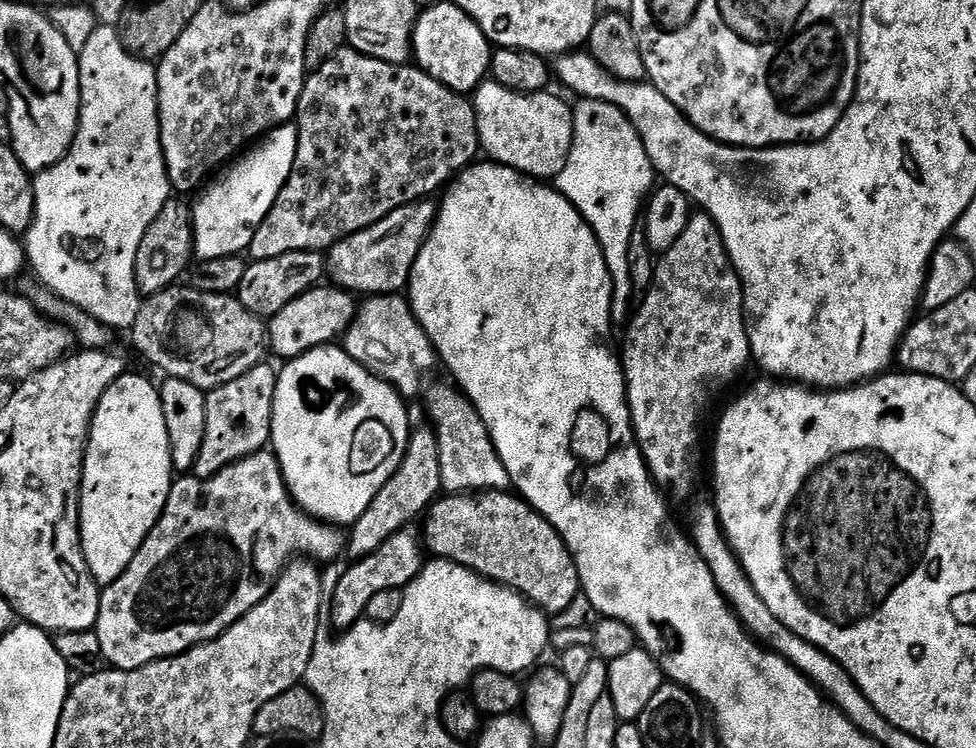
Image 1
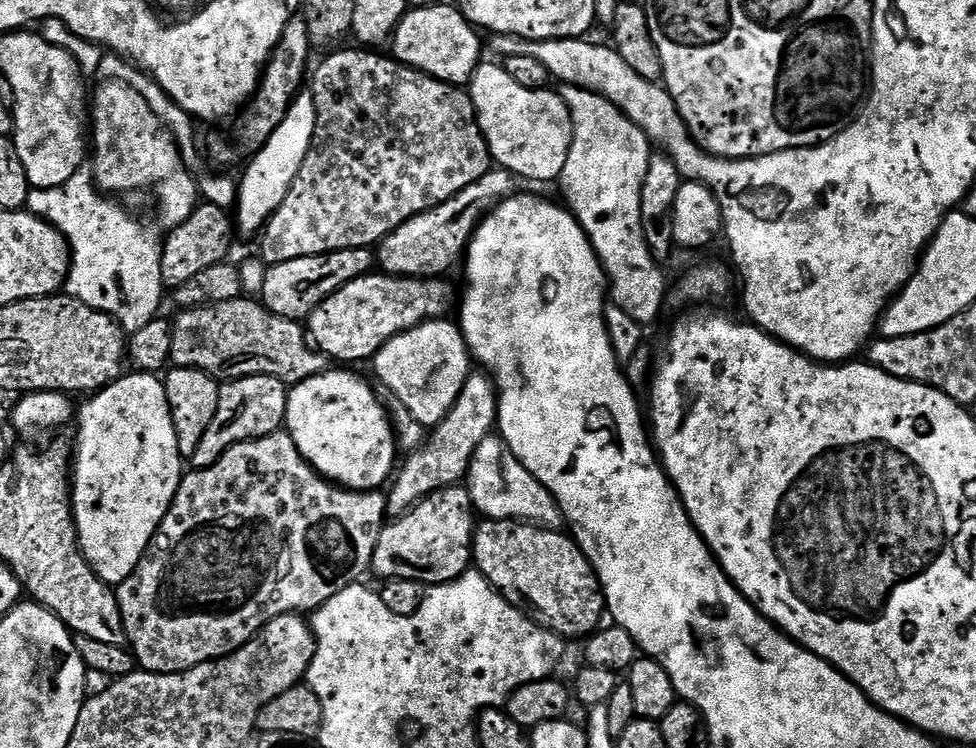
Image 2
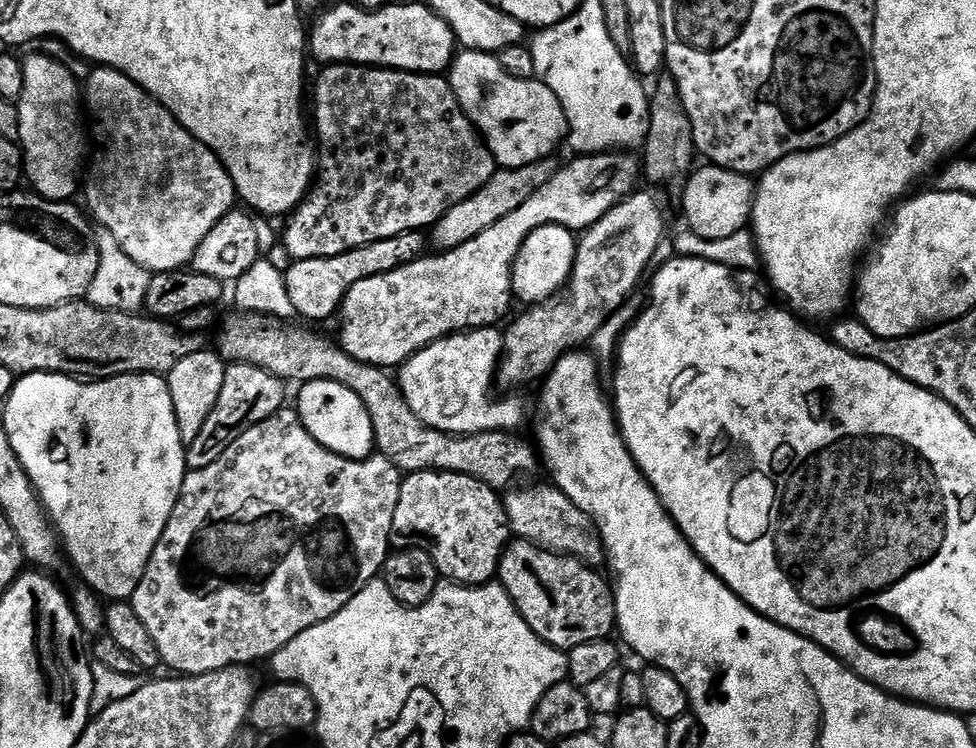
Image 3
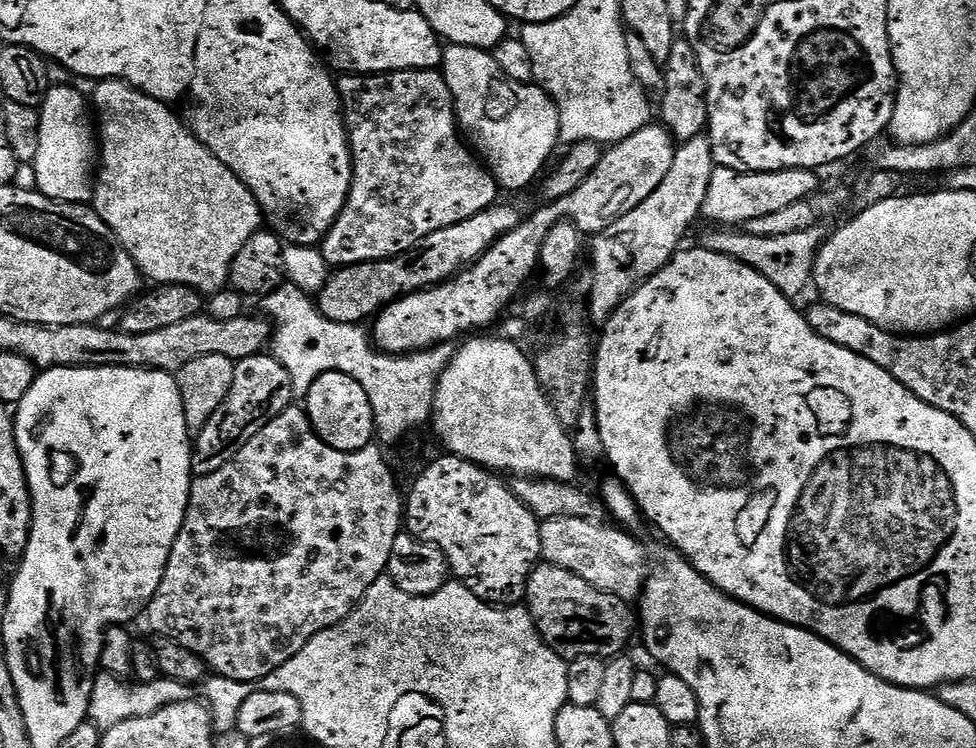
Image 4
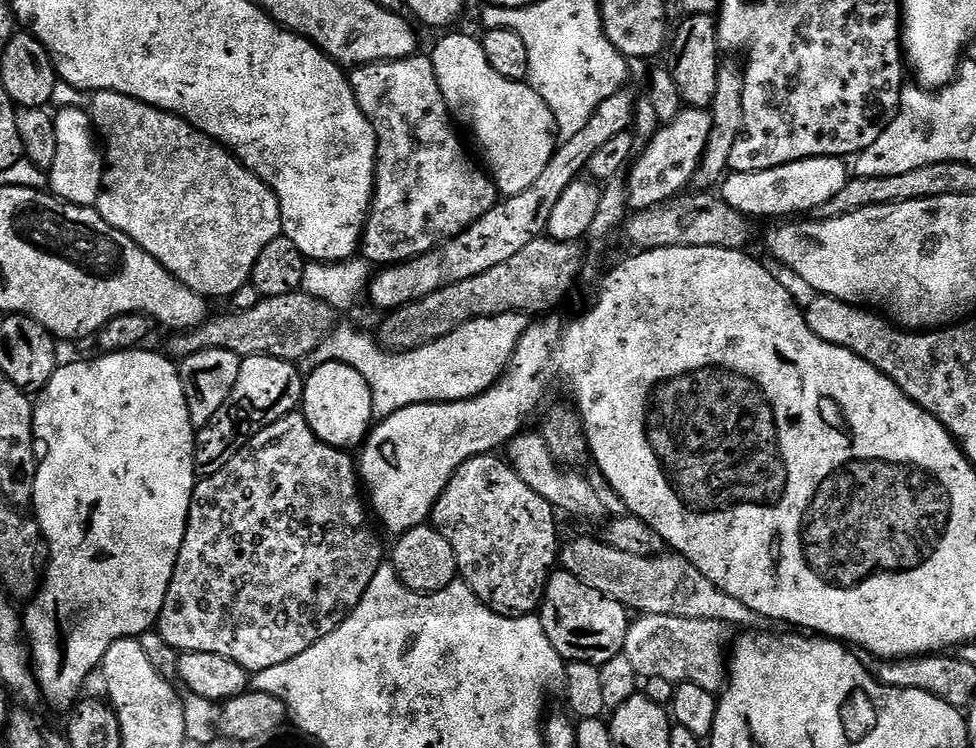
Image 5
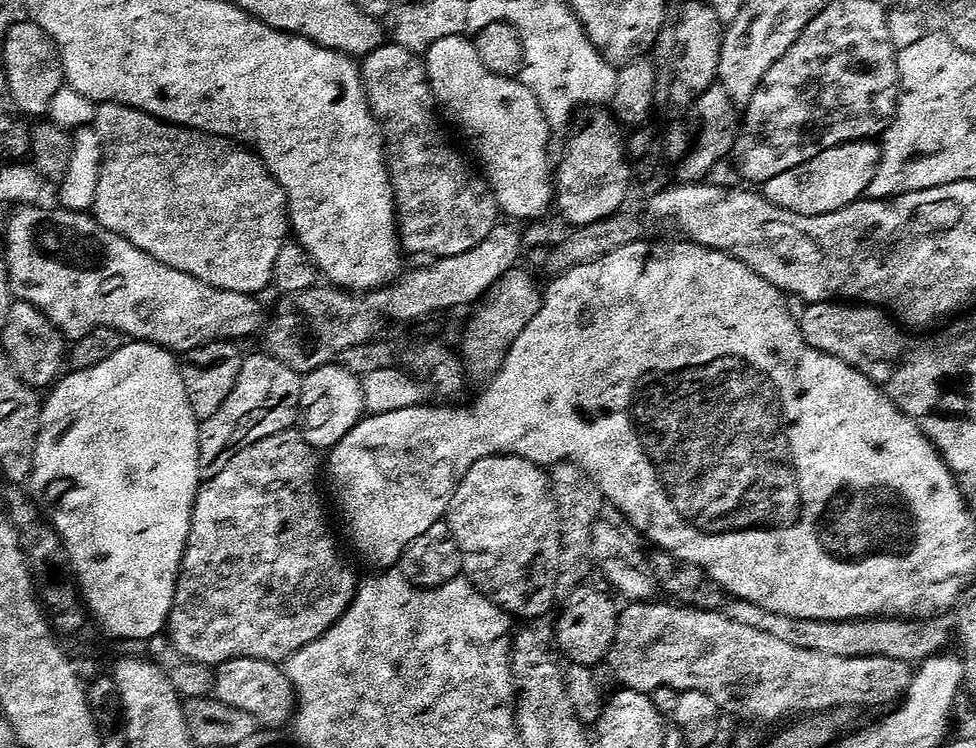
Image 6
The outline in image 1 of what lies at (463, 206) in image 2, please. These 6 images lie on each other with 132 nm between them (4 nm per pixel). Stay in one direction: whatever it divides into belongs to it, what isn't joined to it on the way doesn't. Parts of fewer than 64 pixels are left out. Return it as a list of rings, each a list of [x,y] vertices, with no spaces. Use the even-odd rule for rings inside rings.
[[[431,199],[418,200],[414,204],[407,204],[374,222],[366,230],[358,230],[358,234],[350,234],[344,240],[333,244],[326,252],[326,272],[331,283],[335,287],[344,289],[345,292],[370,296],[391,296],[400,294],[408,287],[408,279],[412,277],[414,262],[426,242],[426,238],[432,233],[432,225],[436,223],[437,205]]]

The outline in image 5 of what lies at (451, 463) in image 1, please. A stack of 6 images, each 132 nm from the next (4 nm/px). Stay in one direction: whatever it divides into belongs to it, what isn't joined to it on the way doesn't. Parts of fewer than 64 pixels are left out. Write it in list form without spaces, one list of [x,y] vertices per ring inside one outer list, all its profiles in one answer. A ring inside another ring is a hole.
[[[596,538],[572,540],[565,548],[563,545],[559,549],[558,560],[563,571],[574,574],[594,590],[617,600],[636,614],[666,614],[678,618],[716,620],[725,626],[754,626],[760,622],[756,612],[710,582],[710,578],[706,578],[706,574],[702,574],[702,570],[694,566],[691,560],[679,554],[667,555],[652,556],[647,560],[640,552],[623,552],[611,548],[603,539]]]

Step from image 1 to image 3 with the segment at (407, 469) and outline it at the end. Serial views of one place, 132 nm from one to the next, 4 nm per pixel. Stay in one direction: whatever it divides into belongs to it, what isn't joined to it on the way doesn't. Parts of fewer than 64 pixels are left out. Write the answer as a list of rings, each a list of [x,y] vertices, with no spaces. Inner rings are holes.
[[[633,191],[627,200],[613,206],[579,237],[572,277],[566,285],[568,297],[529,307],[508,329],[503,329],[504,352],[495,378],[499,387],[501,384],[508,388],[504,390],[514,390],[518,384],[543,381],[567,352],[583,349],[587,340],[594,339],[596,331],[639,286],[648,263],[655,261],[658,246],[666,240],[659,202],[650,193],[640,191]]]

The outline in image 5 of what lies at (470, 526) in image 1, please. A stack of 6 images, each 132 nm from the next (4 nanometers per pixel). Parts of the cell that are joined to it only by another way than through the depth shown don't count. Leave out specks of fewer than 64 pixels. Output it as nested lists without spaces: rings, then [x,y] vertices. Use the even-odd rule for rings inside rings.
[[[563,570],[553,571],[548,577],[548,585],[544,591],[544,600],[540,603],[538,615],[546,630],[546,638],[550,638],[554,650],[558,650],[558,654],[563,656],[565,661],[581,660],[597,666],[606,664],[615,656],[621,655],[630,623],[630,612],[624,605],[594,590],[574,574]]]

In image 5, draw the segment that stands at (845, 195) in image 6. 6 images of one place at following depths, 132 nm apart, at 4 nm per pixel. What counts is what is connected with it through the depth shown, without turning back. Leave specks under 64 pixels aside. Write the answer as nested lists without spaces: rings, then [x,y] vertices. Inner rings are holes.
[[[815,156],[809,160],[790,162],[761,172],[732,172],[725,175],[718,192],[725,202],[734,206],[734,210],[747,216],[792,218],[795,217],[792,216],[795,212],[806,214],[810,208],[818,210],[830,198],[834,198],[834,194],[838,194],[842,186],[846,186],[850,178],[850,168],[844,164],[847,163],[838,156]]]

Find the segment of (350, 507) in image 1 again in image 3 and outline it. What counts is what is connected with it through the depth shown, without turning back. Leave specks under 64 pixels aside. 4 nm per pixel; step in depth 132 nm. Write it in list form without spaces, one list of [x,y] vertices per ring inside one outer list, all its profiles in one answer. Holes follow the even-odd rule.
[[[309,380],[300,392],[298,411],[306,430],[326,450],[344,456],[348,460],[367,460],[373,455],[376,435],[372,429],[372,419],[362,406],[362,398],[346,386],[329,380]]]

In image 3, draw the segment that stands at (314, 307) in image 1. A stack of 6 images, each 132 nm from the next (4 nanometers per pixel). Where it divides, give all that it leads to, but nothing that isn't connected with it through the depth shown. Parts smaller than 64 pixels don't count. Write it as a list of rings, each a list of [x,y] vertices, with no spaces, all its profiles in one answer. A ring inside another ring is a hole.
[[[619,151],[602,152],[599,154],[580,154],[569,164],[565,163],[518,210],[506,214],[490,230],[482,230],[478,238],[470,238],[457,248],[441,251],[440,256],[425,254],[419,260],[412,260],[400,268],[390,270],[386,274],[378,274],[374,278],[362,278],[346,294],[344,303],[338,313],[340,320],[340,336],[338,343],[346,354],[350,354],[358,362],[372,364],[385,370],[399,369],[401,364],[426,346],[438,342],[444,336],[455,336],[457,332],[467,332],[473,328],[491,328],[499,325],[500,319],[514,304],[512,291],[512,265],[518,258],[518,250],[526,242],[526,238],[534,230],[547,224],[557,224],[569,228],[572,233],[580,234],[598,223],[601,218],[622,200],[627,200],[637,187],[636,179],[642,176],[642,164],[632,154],[621,154]]]

